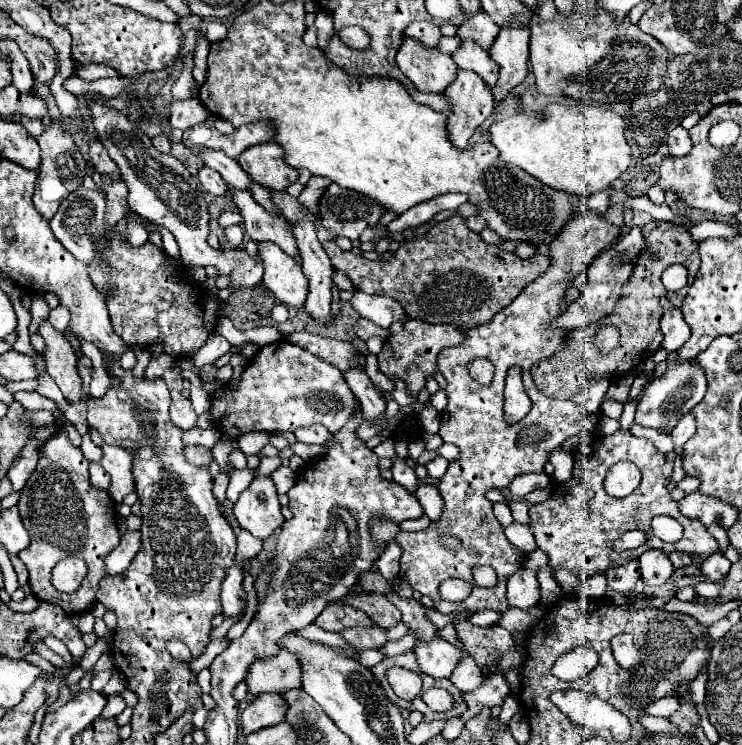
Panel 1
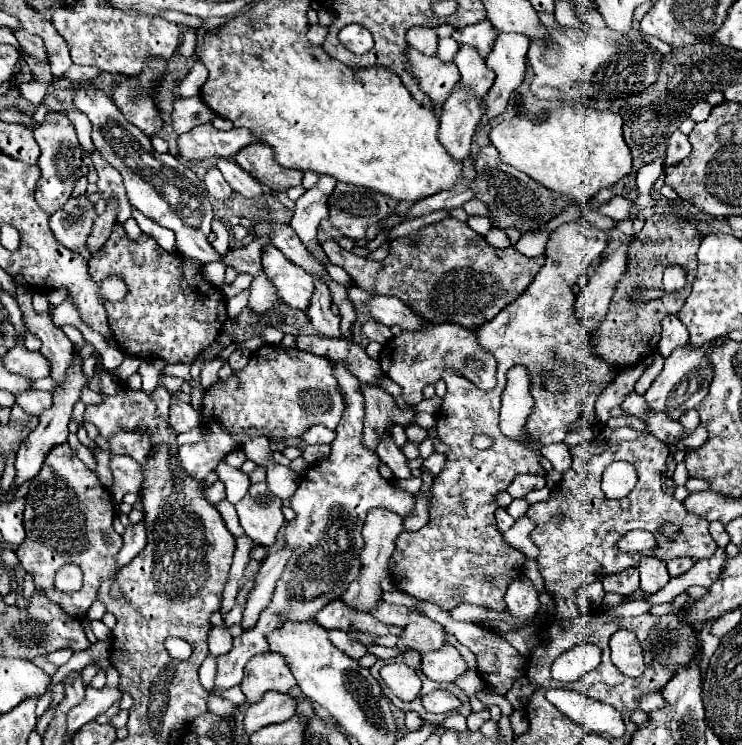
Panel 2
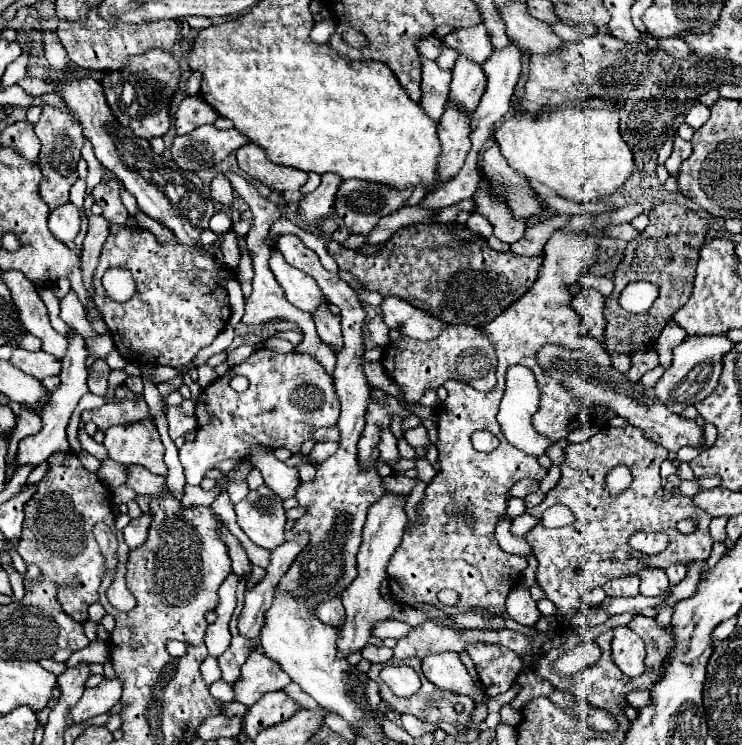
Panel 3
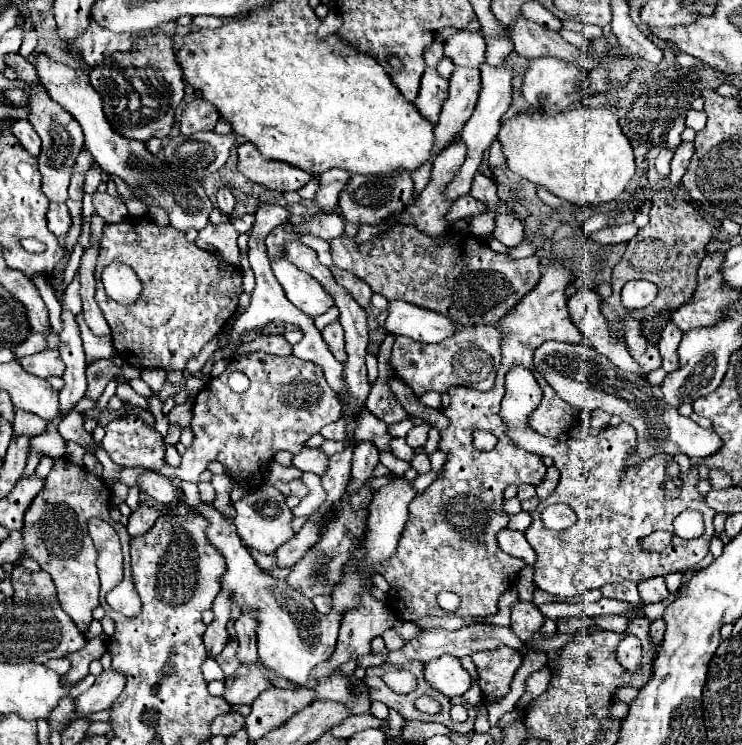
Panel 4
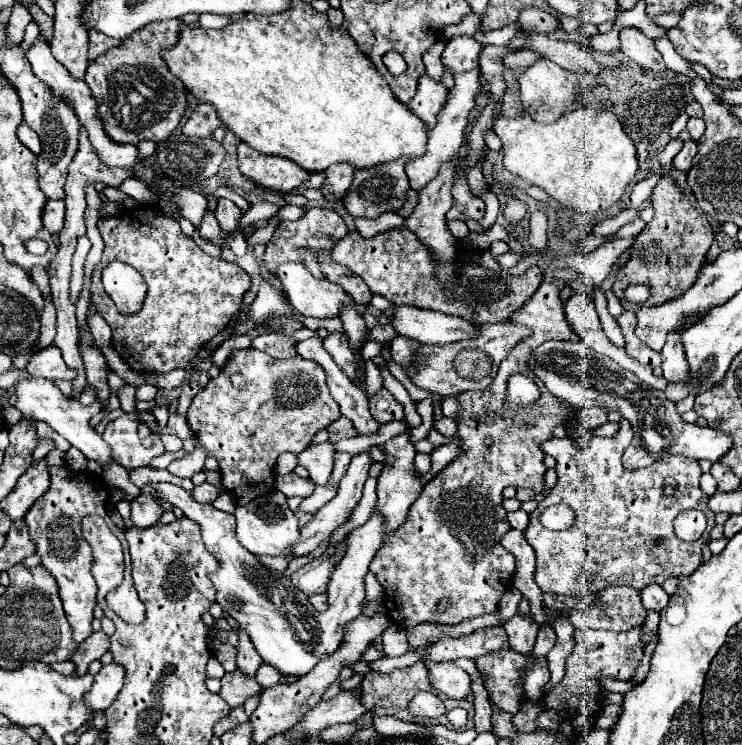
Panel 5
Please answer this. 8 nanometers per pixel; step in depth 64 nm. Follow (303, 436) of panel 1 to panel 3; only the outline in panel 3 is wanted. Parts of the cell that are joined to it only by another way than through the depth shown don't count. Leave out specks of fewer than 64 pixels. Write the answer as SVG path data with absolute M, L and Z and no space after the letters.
M334 426L334 428L318 428L314 432L314 438L318 442L324 442L324 440L332 440L332 442L338 442L340 440L340 430Z

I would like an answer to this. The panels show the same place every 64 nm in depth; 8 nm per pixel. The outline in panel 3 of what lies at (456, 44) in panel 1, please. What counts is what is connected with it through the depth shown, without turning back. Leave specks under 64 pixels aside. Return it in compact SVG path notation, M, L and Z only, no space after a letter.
M442 44L442 54L440 54L440 58L438 58L438 66L440 66L442 70L452 70L456 58L458 58L458 52L454 52L452 48L446 48L446 46Z

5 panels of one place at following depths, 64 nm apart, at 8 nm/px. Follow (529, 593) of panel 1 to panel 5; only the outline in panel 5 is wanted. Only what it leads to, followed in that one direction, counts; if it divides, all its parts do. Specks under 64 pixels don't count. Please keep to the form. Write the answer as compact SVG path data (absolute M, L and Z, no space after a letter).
M512 616L506 624L504 630L508 634L508 644L514 652L530 656L534 642L536 642L536 634L538 634L538 624L534 624L530 620L530 616L520 618L520 616Z

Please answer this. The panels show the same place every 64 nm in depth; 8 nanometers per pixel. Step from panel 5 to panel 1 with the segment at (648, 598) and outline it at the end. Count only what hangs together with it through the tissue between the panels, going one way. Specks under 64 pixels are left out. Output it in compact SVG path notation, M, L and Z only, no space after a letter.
M646 550L640 556L640 570L642 570L642 580L648 586L662 586L674 572L670 558L662 556L662 552L658 550Z

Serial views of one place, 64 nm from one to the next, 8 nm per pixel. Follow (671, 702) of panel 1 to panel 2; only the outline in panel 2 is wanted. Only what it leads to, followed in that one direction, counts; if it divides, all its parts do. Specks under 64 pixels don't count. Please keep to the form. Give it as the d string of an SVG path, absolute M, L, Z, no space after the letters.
M646 694L638 700L638 708L644 712L652 712L652 708L660 708L662 706L662 698L656 694Z

